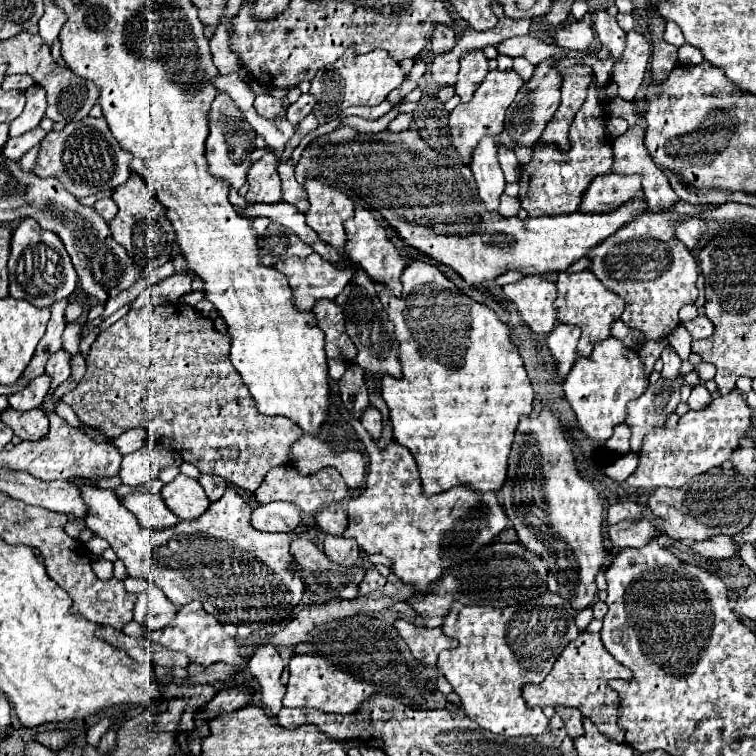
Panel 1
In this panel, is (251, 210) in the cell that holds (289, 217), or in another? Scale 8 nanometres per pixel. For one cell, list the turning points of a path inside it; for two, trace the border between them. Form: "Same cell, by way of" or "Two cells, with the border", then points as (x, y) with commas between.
Same cell, by way of (284, 216)

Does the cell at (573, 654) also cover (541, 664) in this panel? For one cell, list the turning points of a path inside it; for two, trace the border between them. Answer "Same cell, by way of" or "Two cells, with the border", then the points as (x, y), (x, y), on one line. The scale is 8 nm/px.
Two cells, with the border (526, 701), (522, 697), (523, 688), (526, 685), (541, 685), (552, 670), (558, 657), (562, 654), (562, 651), (574, 639), (578, 638), (579, 633)

